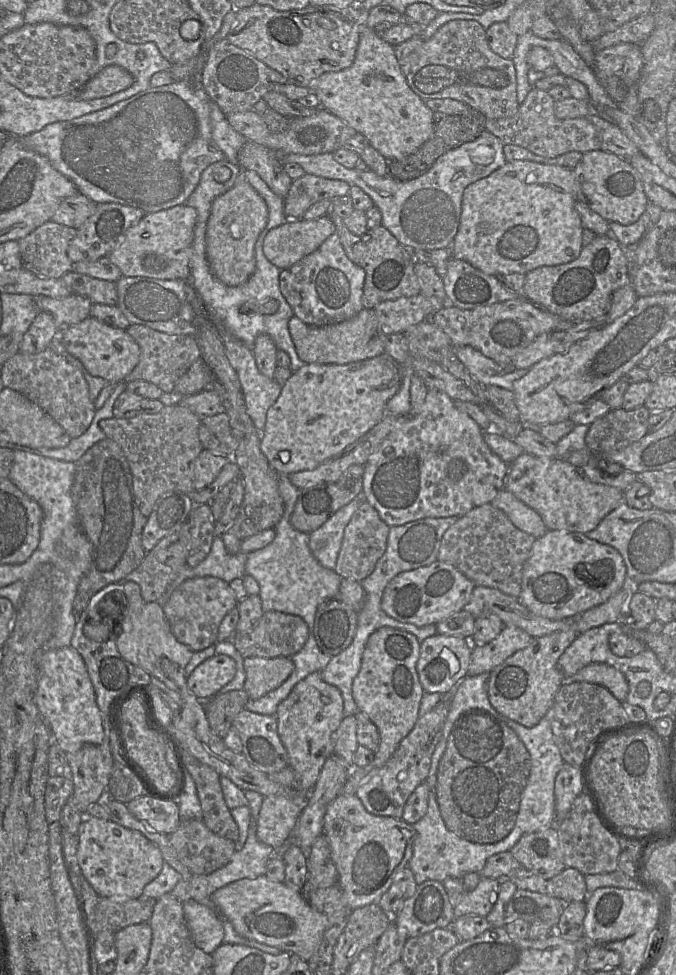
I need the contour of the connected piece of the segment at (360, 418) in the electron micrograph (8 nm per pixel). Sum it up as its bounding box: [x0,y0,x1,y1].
[260,352,403,475]

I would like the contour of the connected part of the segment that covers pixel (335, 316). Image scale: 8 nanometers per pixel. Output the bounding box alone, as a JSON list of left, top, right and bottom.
[279,232,365,326]

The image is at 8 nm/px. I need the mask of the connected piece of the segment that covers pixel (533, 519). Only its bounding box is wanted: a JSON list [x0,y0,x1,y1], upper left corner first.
[490,488,548,539]

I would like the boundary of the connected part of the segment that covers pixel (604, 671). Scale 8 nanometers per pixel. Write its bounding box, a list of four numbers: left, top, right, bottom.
[567,663,629,702]

